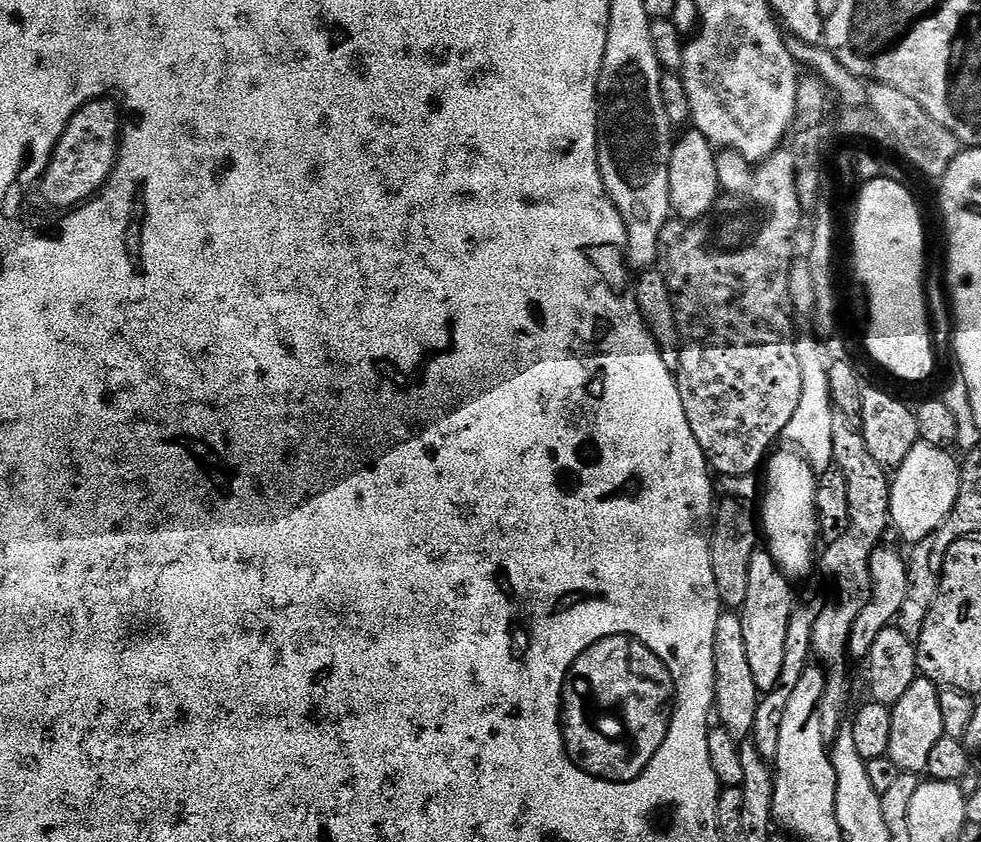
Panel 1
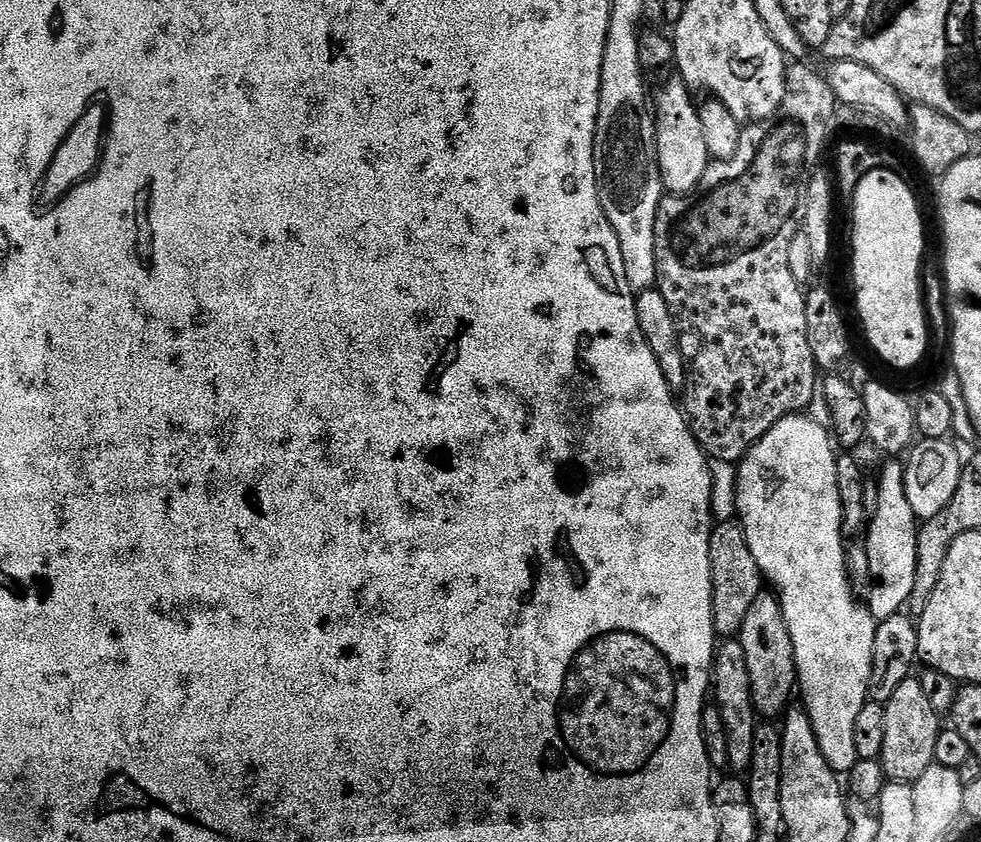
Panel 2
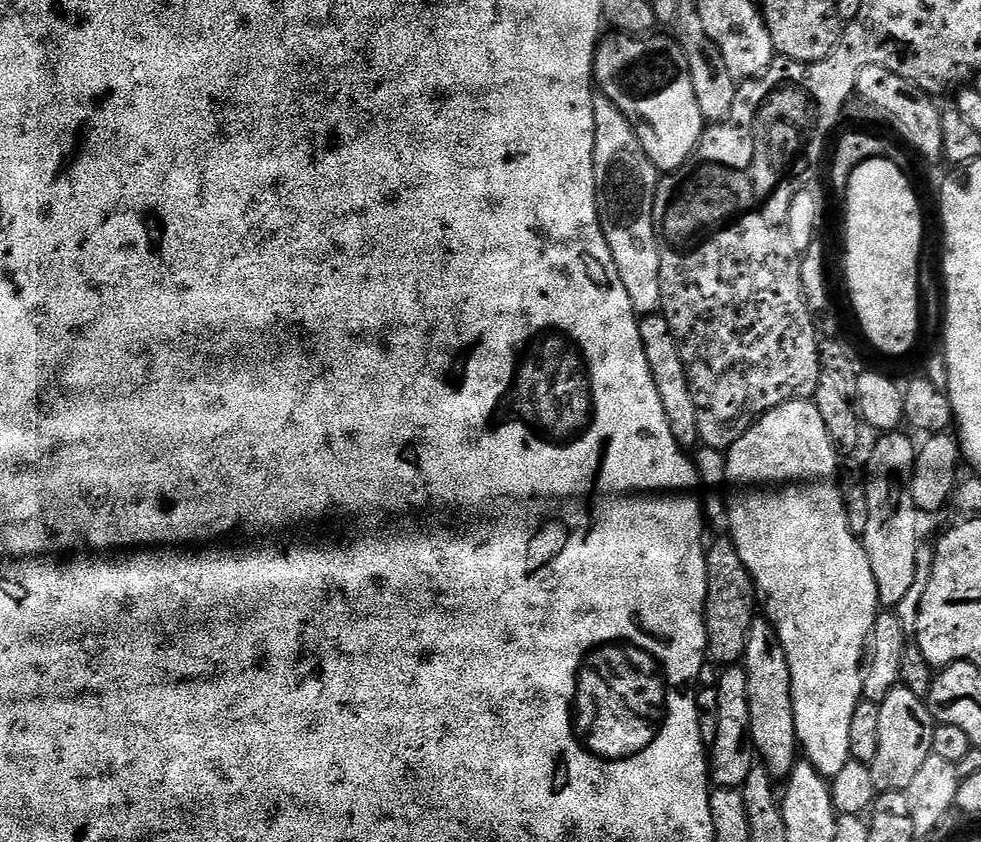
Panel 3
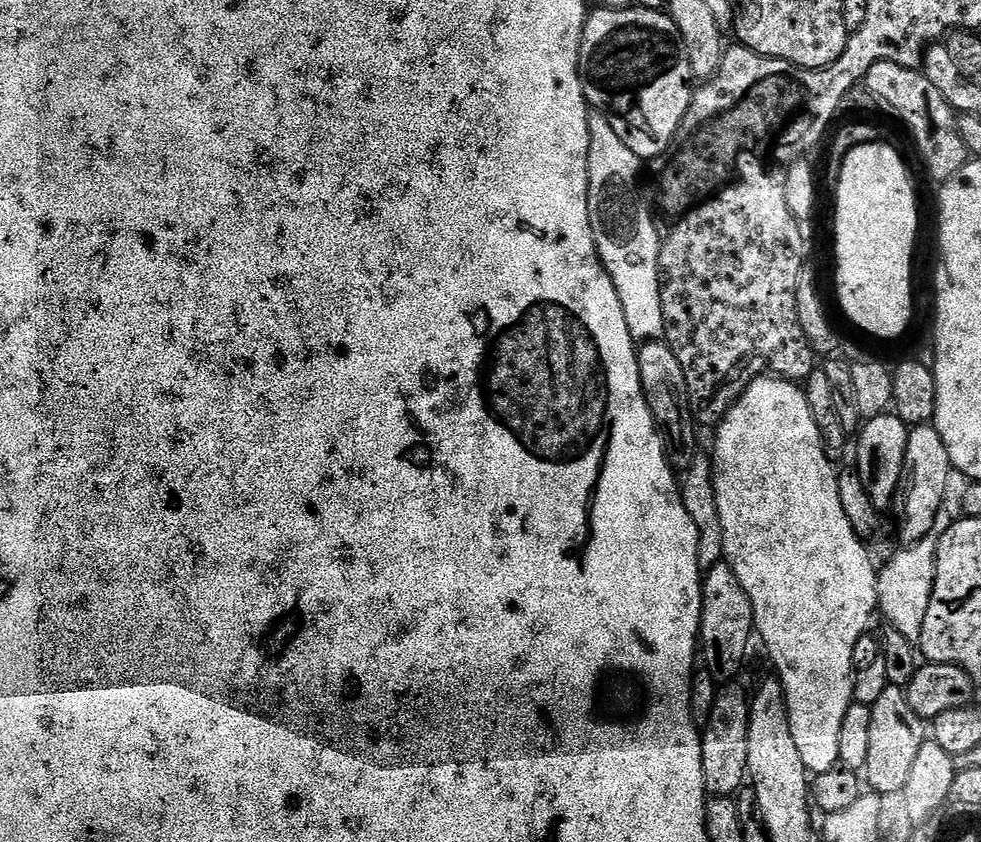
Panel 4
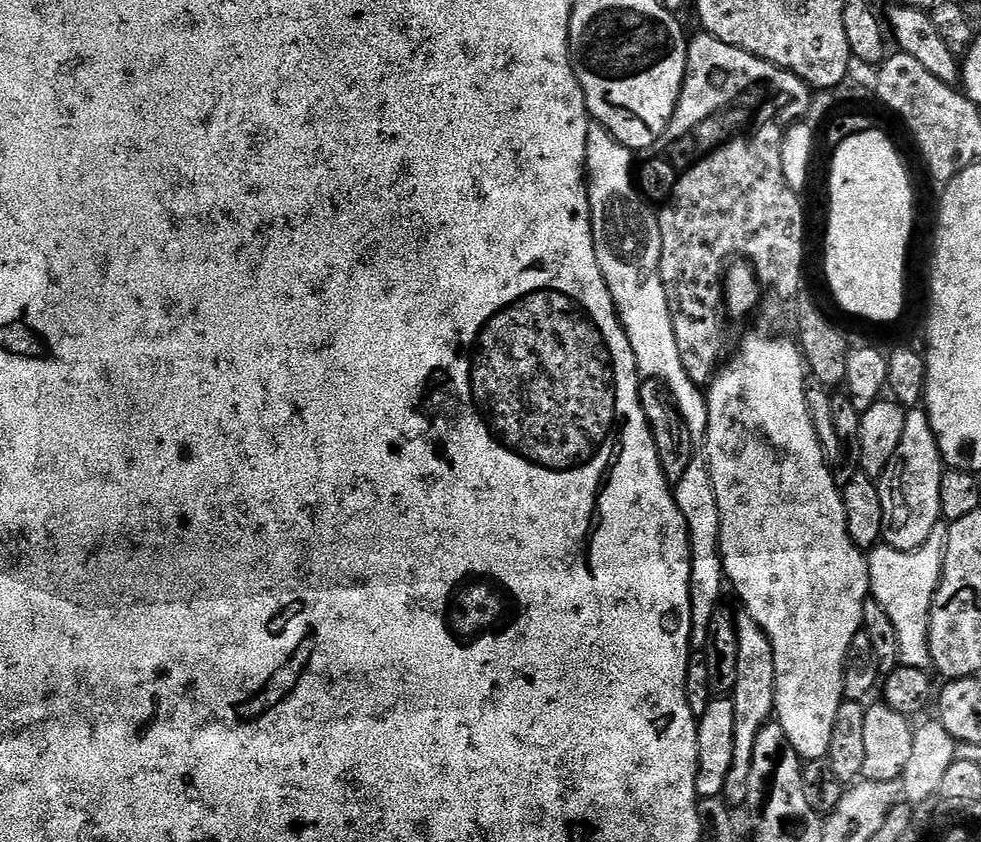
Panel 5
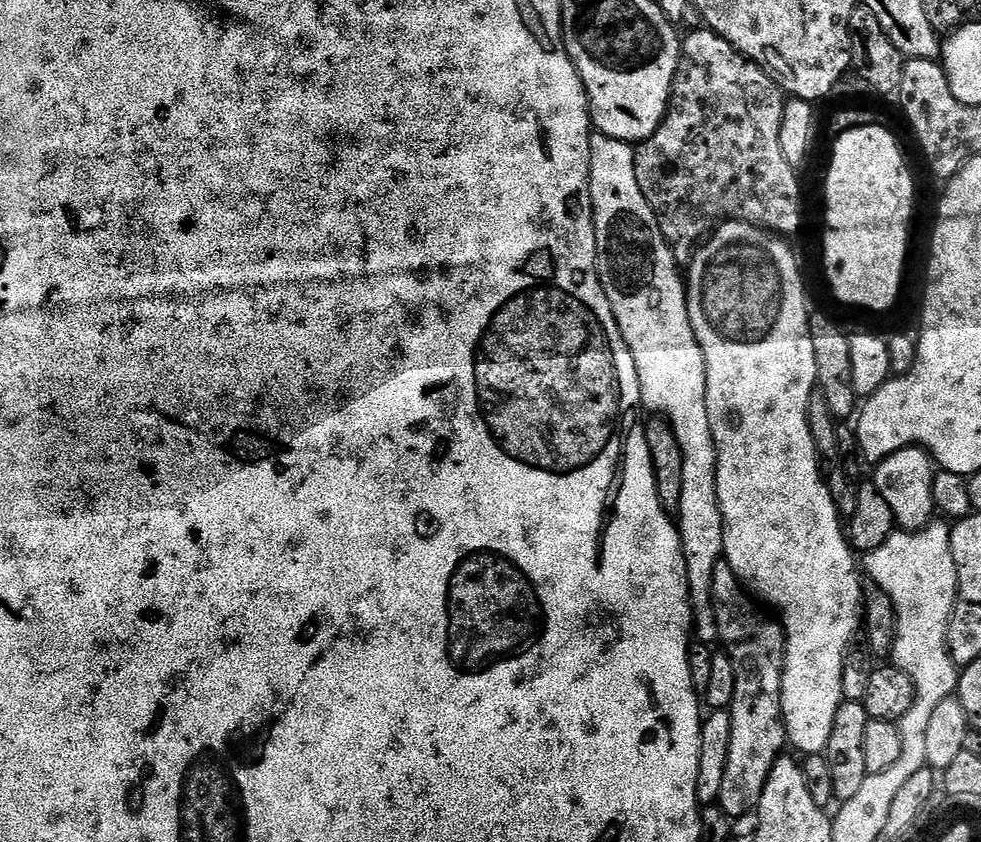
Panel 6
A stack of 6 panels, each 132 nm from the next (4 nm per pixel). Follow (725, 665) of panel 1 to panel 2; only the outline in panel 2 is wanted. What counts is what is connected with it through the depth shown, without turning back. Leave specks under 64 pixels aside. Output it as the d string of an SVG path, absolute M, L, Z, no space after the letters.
M725 639L717 647L710 684L714 689L714 696L716 692L715 707L719 708L722 722L726 726L728 768L736 774L747 773L754 758L754 734L758 727L758 713L752 701L750 670L746 670L746 650L742 650L739 639Z

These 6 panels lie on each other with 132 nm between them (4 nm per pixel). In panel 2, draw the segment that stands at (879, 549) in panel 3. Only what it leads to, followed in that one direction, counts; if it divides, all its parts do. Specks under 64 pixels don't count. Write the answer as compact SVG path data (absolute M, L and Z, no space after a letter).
M892 458L880 472L876 484L876 499L866 524L868 541L863 541L870 562L870 591L866 603L877 621L901 615L911 601L914 590L914 570L918 566L918 521L906 498L904 464Z

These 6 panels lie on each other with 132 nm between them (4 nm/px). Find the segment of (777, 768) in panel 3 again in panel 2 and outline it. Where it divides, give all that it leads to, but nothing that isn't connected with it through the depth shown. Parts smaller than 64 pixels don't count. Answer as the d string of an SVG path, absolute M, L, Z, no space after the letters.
M761 591L760 596L754 598L738 639L742 650L746 650L746 670L750 670L752 701L757 713L764 718L779 717L789 707L788 699L797 691L798 681L790 630L786 630L782 606L771 591Z

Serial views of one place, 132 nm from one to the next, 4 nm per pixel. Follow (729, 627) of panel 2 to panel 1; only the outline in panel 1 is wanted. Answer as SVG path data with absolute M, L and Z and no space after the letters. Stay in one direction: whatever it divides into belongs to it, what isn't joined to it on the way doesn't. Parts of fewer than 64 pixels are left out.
M724 498L721 504L719 501L718 507L714 512L714 531L710 536L714 582L718 582L720 603L728 610L738 610L746 602L746 593L750 590L750 558L754 558L754 554L758 551L758 544L756 544L756 532L758 536L758 516L757 513L755 516L748 508L751 507L743 500Z

